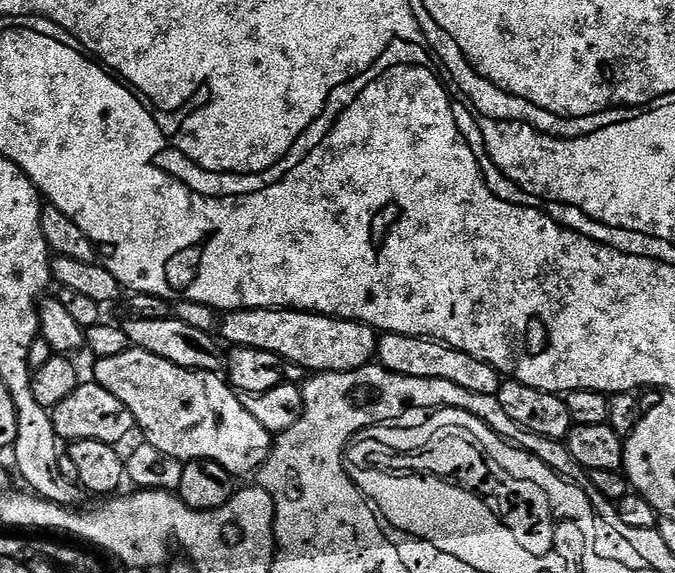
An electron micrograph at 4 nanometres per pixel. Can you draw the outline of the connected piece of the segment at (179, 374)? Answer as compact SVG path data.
M129 346L122 354L114 354L114 358L96 360L95 383L102 385L118 402L130 410L136 419L136 428L144 431L143 439L154 450L162 450L162 454L170 454L170 458L187 462L189 460L209 460L218 462L233 478L259 473L262 465L268 460L274 443L273 433L261 426L250 410L242 406L235 388L223 375L215 372L198 372L190 368L179 368L174 362L166 362L166 358L158 358L141 348Z

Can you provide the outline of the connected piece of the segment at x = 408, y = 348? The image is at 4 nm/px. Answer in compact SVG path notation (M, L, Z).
M383 333L376 342L376 360L387 372L402 374L410 378L454 382L454 386L462 386L462 390L470 390L470 394L495 397L502 383L500 371L494 366L474 358L474 354L466 354L441 341L430 340L427 336Z

